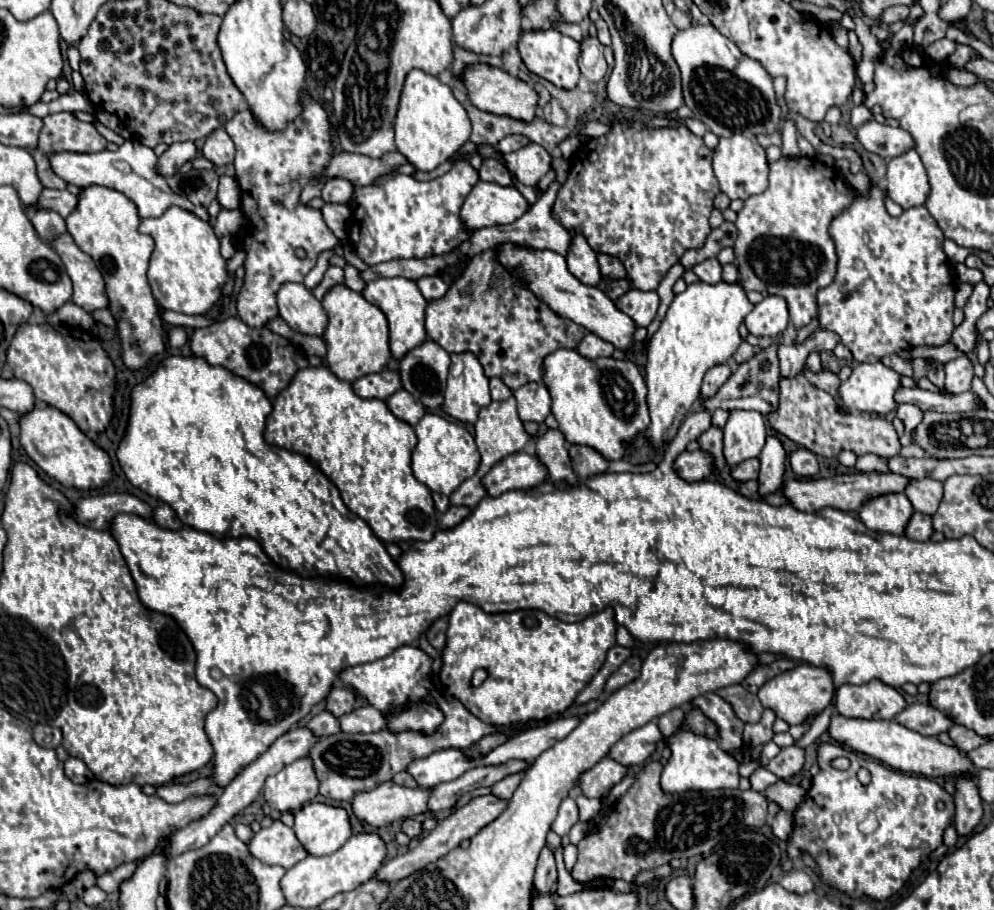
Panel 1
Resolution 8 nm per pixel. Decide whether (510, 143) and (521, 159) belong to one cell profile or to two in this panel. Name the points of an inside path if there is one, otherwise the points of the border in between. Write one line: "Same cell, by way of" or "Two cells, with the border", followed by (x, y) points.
Two cells, with the border (496, 148), (500, 149), (500, 152), (510, 153), (520, 150), (520, 148), (524, 148), (524, 146), (528, 146), (531, 143)

